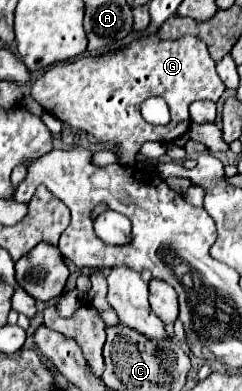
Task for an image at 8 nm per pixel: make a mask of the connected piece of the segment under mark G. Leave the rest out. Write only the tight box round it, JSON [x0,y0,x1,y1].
[32,34,224,166]

